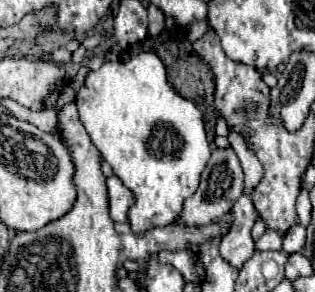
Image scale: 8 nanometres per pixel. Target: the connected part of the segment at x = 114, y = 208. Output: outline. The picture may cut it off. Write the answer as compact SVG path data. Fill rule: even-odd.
M110 176L106 178L106 188L108 188L108 208L110 208L110 218L114 222L126 222L128 220L128 208L134 204L132 192L116 178Z

